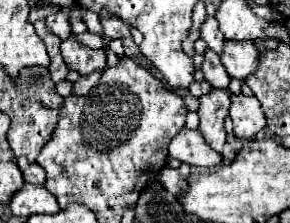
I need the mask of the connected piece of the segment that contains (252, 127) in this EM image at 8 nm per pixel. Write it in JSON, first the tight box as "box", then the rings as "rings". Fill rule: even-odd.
{"box":[231,96,267,138],"rings":[[[231,96],[231,122],[233,122],[233,132],[237,138],[255,138],[257,132],[261,132],[267,126],[263,108],[255,96]]]}

